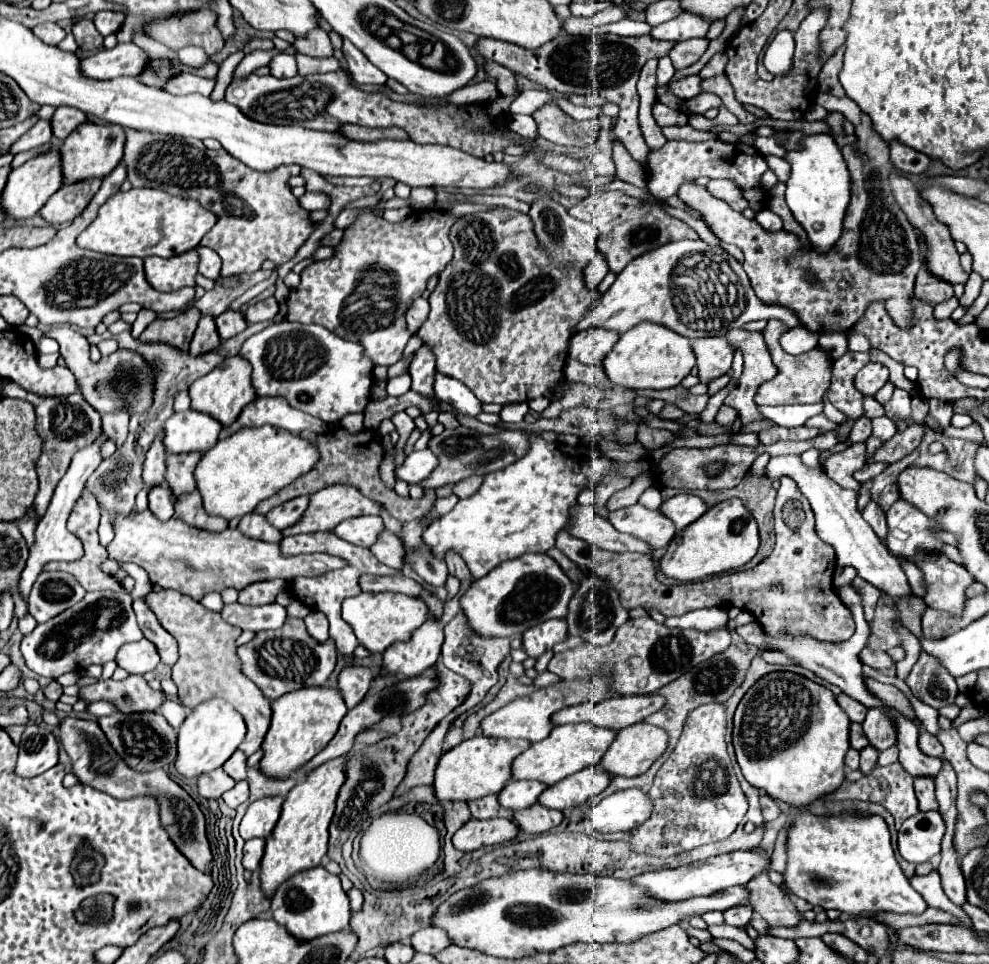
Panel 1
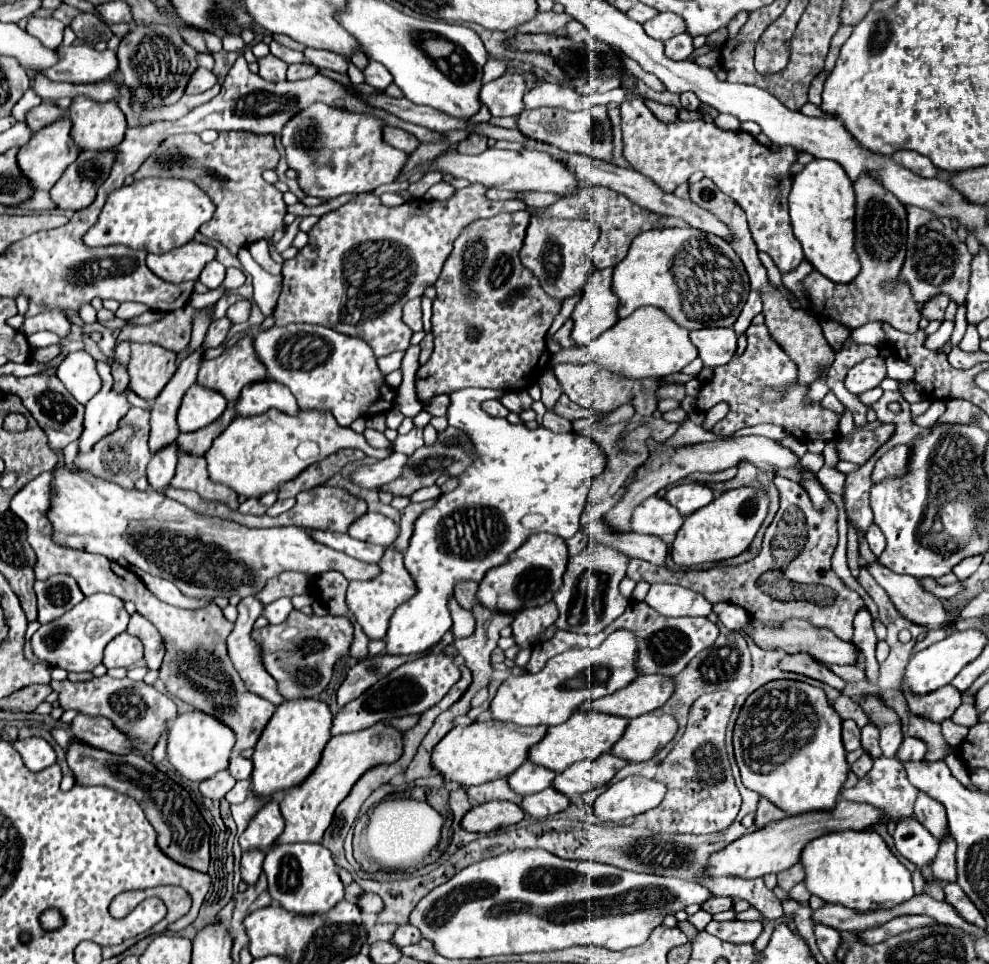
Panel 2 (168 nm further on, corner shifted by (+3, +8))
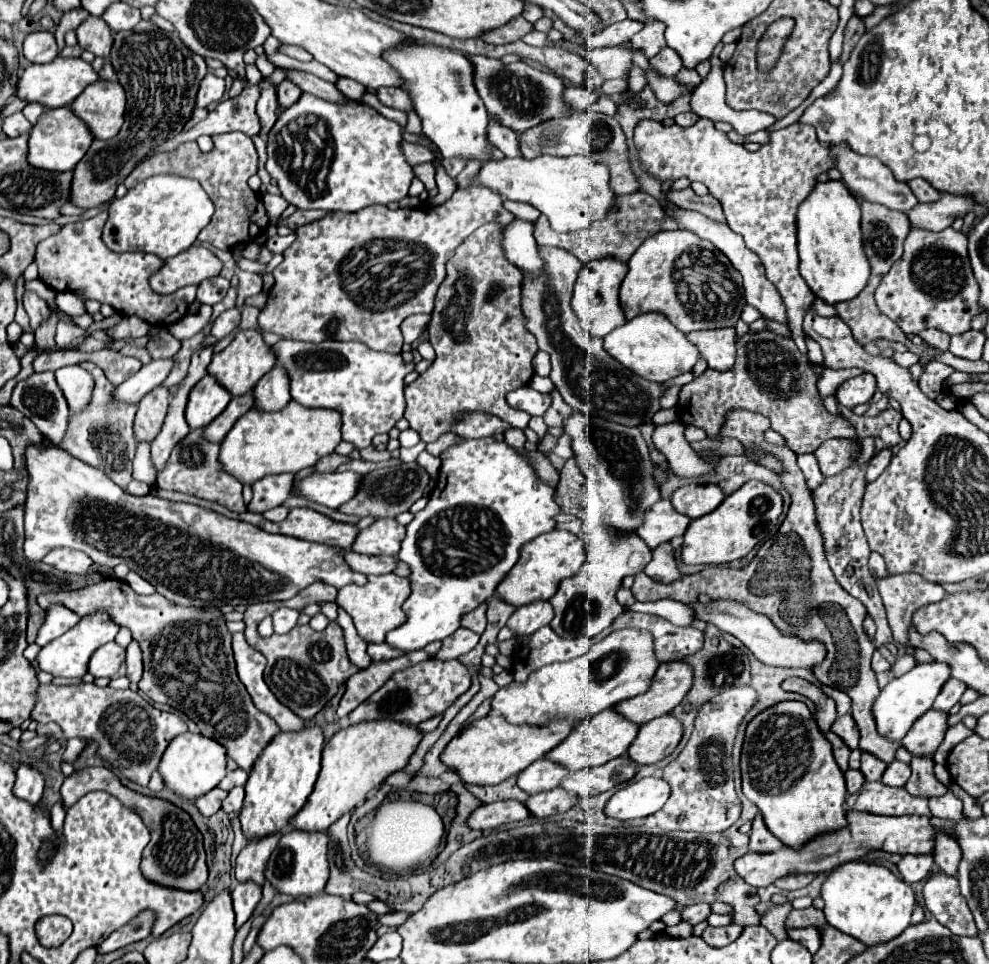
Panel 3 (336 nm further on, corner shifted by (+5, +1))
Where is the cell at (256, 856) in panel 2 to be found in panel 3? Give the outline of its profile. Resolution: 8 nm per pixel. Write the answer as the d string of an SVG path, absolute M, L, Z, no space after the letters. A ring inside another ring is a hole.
M238 883L232 889L232 899L234 899L234 913L236 913L236 929L240 929L252 915L254 907L262 899L262 889L254 883Z

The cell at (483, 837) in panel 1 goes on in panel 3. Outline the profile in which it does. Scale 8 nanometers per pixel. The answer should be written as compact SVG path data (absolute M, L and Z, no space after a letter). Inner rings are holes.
M508 799L508 801L480 805L468 817L468 825L470 825L470 829L496 829L504 823L522 821L526 817L530 817L530 811L526 809L526 805L522 805L520 801Z

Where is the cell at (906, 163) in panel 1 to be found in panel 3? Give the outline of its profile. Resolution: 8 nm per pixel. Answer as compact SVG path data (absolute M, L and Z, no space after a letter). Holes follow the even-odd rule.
M912 179L912 181L908 181L908 185L914 191L918 203L934 203L940 197L940 193L924 179Z

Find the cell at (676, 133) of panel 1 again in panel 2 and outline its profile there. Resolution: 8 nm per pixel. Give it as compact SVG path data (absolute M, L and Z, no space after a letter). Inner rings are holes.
M644 100L644 104L652 110L660 122L676 122L678 120L678 108L674 108L674 106L664 106L664 104L658 104L652 100Z

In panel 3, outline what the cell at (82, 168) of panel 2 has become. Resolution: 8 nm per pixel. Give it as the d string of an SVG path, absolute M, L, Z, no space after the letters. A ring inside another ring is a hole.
M140 21L134 29L118 31L114 35L112 67L126 91L126 119L114 139L94 139L88 153L74 169L70 201L86 209L114 199L116 187L124 183L130 171L150 153L150 149L154 149L154 145L162 145L162 141L182 133L196 109L200 81L208 73L200 55L192 53L178 37L162 31L150 21Z

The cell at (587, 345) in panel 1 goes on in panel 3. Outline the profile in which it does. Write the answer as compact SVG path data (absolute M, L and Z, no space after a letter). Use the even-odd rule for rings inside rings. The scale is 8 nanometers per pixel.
M604 257L602 261L590 261L580 269L576 285L574 285L572 309L580 321L580 327L586 333L590 333L594 337L604 337L612 329L626 323L626 317L624 317L624 313L620 309L620 301L618 301L618 289L620 289L620 283L626 273L628 273L628 265L618 261L616 257Z

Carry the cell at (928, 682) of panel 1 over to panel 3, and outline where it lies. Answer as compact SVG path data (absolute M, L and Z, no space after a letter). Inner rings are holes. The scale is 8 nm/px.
M930 709L924 713L900 741L912 757L932 757L946 733L946 713Z

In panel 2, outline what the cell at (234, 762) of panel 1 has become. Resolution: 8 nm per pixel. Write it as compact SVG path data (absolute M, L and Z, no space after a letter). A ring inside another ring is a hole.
M232 756L230 758L230 766L228 772L236 778L236 780L246 780L252 774L252 760L242 758L242 756Z

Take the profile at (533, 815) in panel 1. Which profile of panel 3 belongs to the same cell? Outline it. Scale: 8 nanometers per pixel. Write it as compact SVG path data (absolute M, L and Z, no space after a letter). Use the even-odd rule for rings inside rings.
M558 787L558 789L552 789L552 791L542 791L538 795L530 795L530 799L526 801L526 807L530 809L530 813L534 817L546 819L546 817L558 815L558 813L566 813L576 803L578 803L576 795Z

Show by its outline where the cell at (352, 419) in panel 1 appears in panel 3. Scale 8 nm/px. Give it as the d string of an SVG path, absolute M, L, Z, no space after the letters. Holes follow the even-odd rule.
M274 365L270 373L266 373L258 385L254 387L256 405L262 411L278 411L288 405L290 397L290 377L286 377L286 371L280 365Z

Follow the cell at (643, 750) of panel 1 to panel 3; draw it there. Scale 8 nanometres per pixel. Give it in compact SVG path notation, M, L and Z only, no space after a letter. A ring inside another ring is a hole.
M674 715L656 717L640 725L636 741L628 749L628 757L638 765L658 763L668 757L682 739L682 723Z

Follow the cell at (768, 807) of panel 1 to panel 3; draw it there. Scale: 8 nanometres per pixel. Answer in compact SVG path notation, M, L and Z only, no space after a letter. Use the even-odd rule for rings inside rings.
M758 815L758 817L754 819L754 823L752 823L748 849L750 849L752 853L774 853L774 851L782 849L782 841L778 841L778 837L774 837L774 835L766 829L766 825L764 825L764 821L762 821L760 815Z

